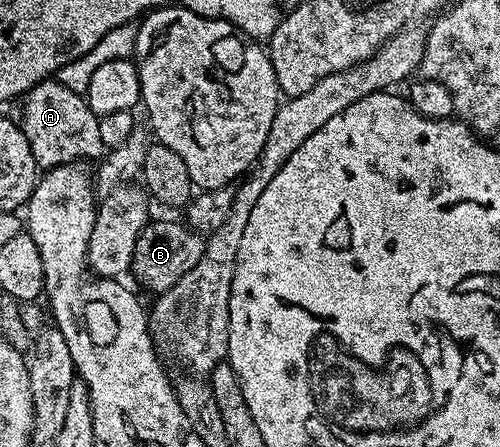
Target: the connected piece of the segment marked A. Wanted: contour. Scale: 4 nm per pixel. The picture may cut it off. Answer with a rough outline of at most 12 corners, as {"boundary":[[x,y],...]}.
{"boundary":[[44,79],[18,126],[37,168],[96,161],[100,116],[81,92]]}

